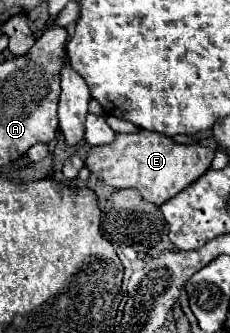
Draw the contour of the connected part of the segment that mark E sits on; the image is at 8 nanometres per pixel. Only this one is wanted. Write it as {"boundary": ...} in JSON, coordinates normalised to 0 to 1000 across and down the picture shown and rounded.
{"boundary":[[[609,387],[600,399],[504,399],[504,417],[487,429],[400,441],[365,495],[461,556],[496,568],[600,568],[626,604],[696,622],[800,574],[800,562],[835,556],[870,526],[887,526],[922,477],[930,453],[904,441],[783,435],[722,405]]]}

